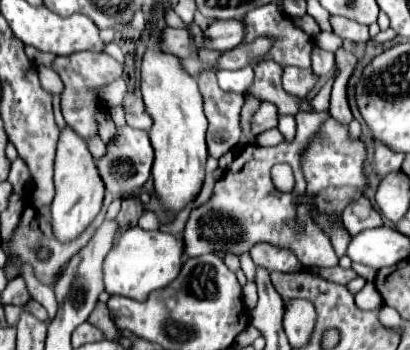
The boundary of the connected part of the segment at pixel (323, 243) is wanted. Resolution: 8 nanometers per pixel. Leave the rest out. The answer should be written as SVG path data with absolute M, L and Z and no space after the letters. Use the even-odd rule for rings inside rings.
M296 113L298 131L296 137L288 143L282 141L276 147L246 147L236 161L230 165L228 173L222 181L216 181L212 199L194 209L186 229L184 229L184 245L186 257L198 257L206 253L214 253L224 257L226 253L240 255L248 251L258 241L268 241L280 247L290 247L302 265L314 267L334 267L338 265L338 257L334 252L330 239L322 233L322 229L312 223L312 203L306 195L306 179L300 171L302 151L308 145L308 133L318 133L318 113ZM276 163L288 163L296 175L296 189L294 193L280 193L270 179L270 169ZM294 223L304 225L304 233L296 233Z

